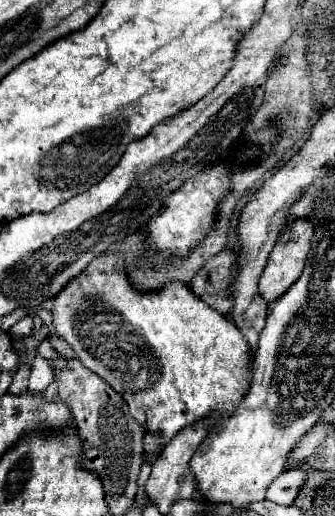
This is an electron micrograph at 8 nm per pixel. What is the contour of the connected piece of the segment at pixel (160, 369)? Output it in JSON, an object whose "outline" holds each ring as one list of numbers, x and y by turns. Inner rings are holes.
{"outline":[[103,254,103,256,97,256,89,262,89,266,77,274,73,280,69,280,59,292,57,296,53,298,53,312,51,312,51,318,53,318,53,326,57,330,57,334,73,348,75,352,75,358,81,360,91,372,95,372,97,376,101,376,107,384,111,384,111,388,115,388,123,400,127,402,129,406,129,412,131,416,147,430,147,432,157,432,163,442,167,444,183,426,203,418,203,416,213,416,213,418,219,418,219,414,225,414,225,412,231,412,239,398,243,396,243,392,247,390,249,386,249,380,251,380,251,352,249,352,249,346,247,346,247,340,243,338,243,334,239,332,239,328,231,322,229,316,225,314,219,314,217,310,209,308,199,296,195,296,191,292,191,288,187,284,181,284,181,282,167,282,163,288,159,290,137,290,127,272,125,272,125,262,119,254]]}

